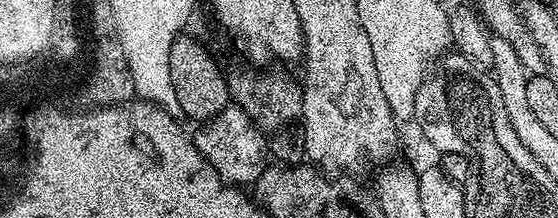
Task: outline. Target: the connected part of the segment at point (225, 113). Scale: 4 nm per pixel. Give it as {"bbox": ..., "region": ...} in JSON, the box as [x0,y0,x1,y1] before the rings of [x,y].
{"bbox":[192,105,270,186],"region":[[[236,105],[224,108],[215,119],[207,120],[193,132],[192,138],[197,151],[205,157],[217,173],[231,186],[253,185],[270,165],[269,140],[265,132],[255,126],[251,118]]]}

